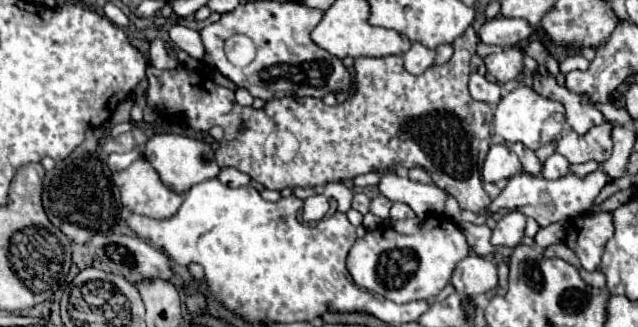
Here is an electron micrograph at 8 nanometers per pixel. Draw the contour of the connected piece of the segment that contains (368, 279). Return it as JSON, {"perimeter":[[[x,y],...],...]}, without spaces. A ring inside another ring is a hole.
{"perimeter":[[[432,214],[412,236],[398,234],[390,226],[366,232],[366,236],[358,238],[350,248],[346,268],[358,286],[396,304],[406,304],[434,298],[450,282],[454,266],[468,254],[470,246],[462,230],[446,214]]]}

